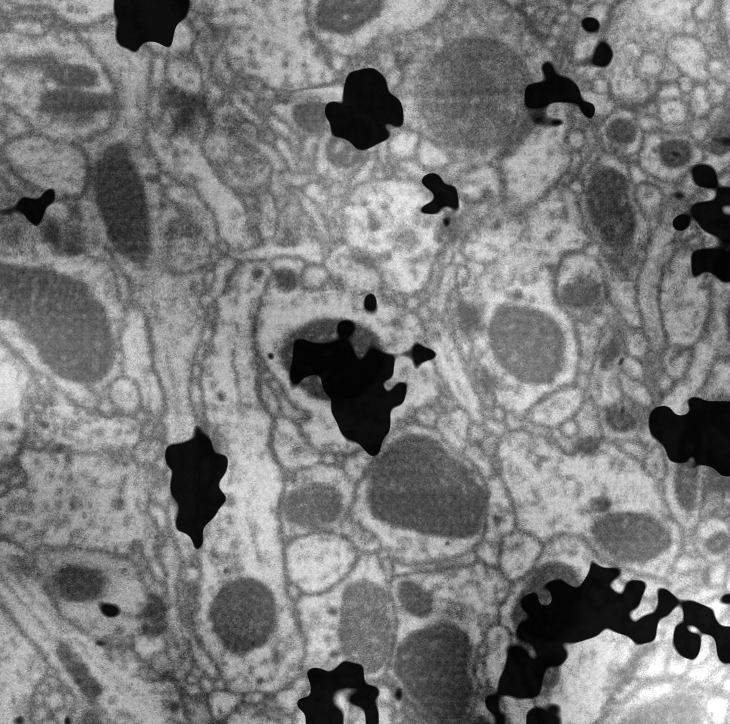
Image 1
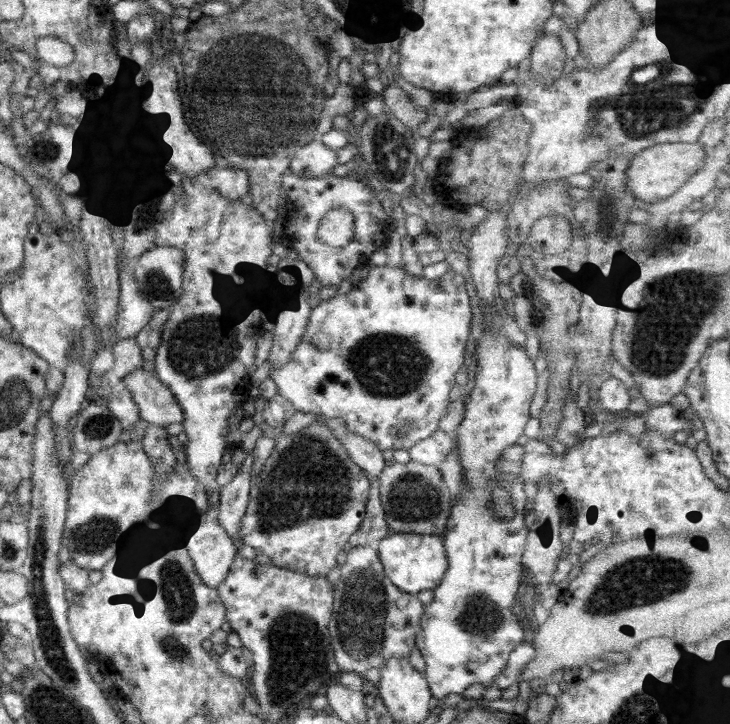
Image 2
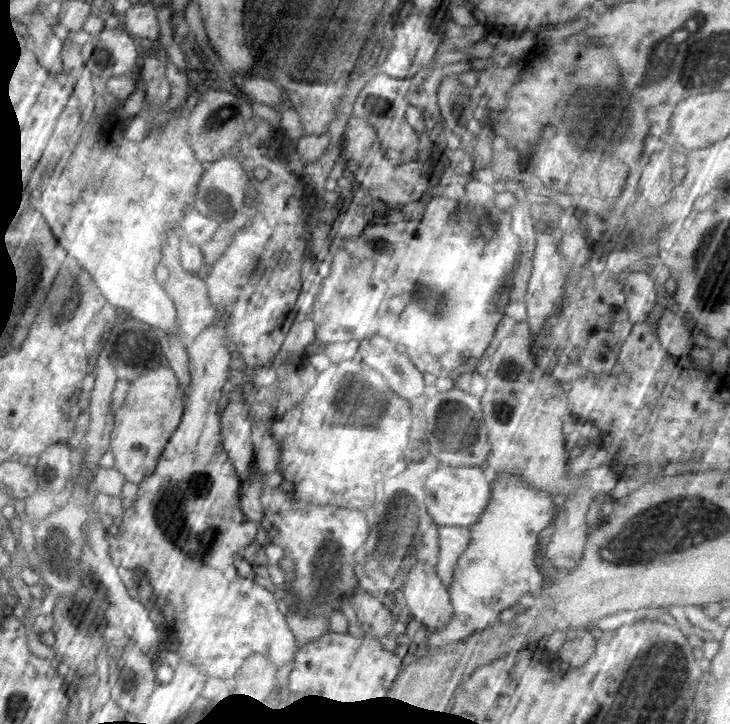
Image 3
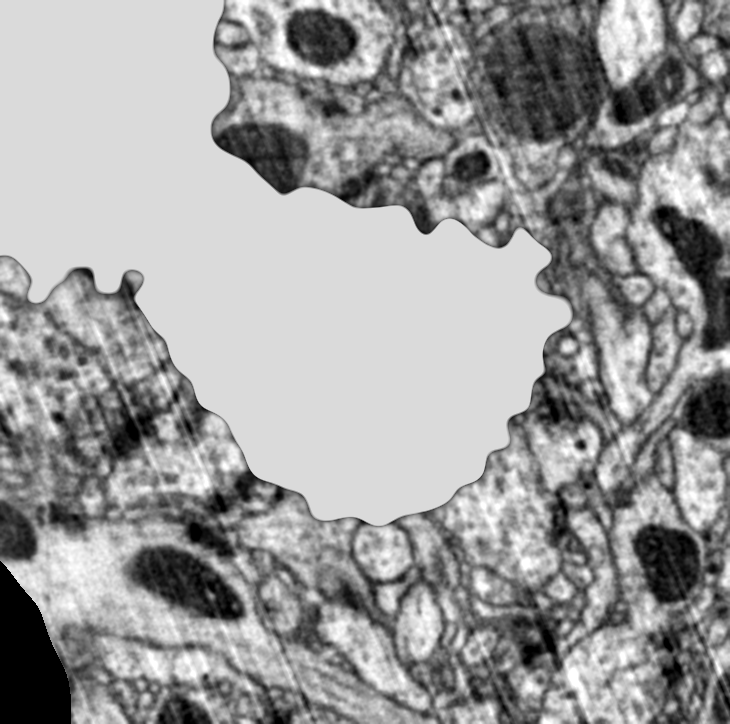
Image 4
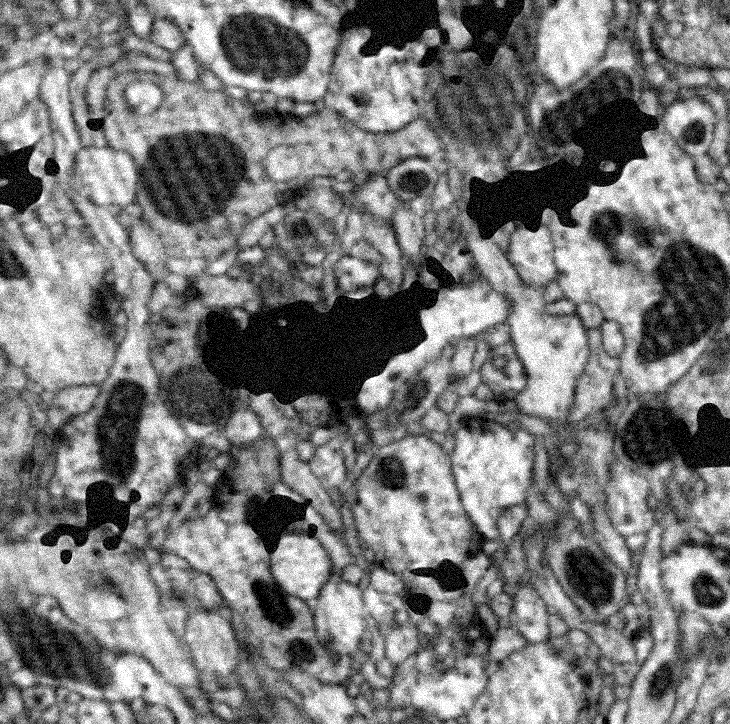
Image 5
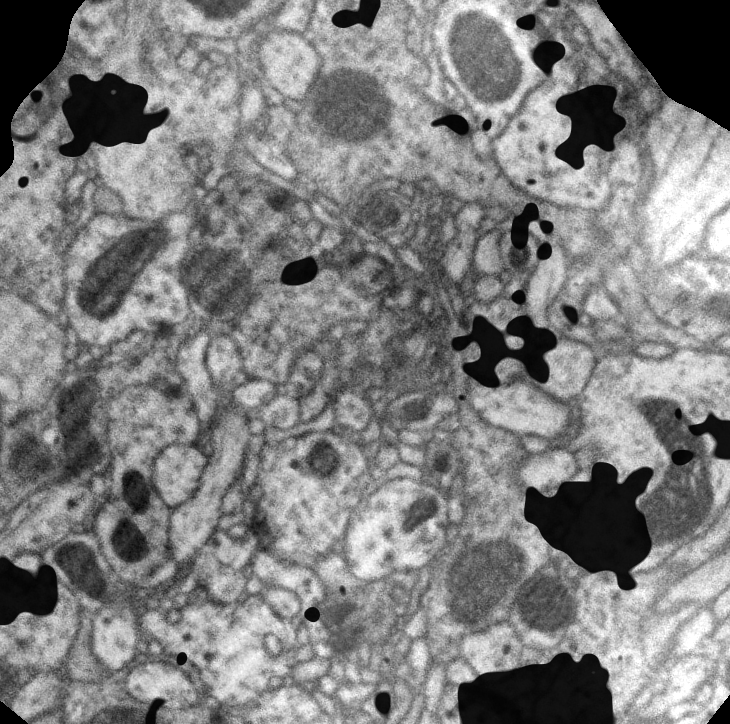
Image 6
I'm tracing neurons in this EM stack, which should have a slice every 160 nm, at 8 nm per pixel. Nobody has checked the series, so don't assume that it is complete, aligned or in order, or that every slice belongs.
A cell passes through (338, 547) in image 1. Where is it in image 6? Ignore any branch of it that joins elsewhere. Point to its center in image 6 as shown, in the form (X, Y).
(178, 474)

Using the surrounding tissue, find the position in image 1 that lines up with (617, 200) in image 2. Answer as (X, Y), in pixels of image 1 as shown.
(112, 200)

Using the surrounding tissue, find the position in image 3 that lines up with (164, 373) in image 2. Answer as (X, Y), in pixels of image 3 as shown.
(212, 293)

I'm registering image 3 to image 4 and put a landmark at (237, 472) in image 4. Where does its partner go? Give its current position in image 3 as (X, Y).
(607, 421)

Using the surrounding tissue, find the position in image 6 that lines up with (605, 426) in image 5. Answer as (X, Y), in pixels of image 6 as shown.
(510, 564)

